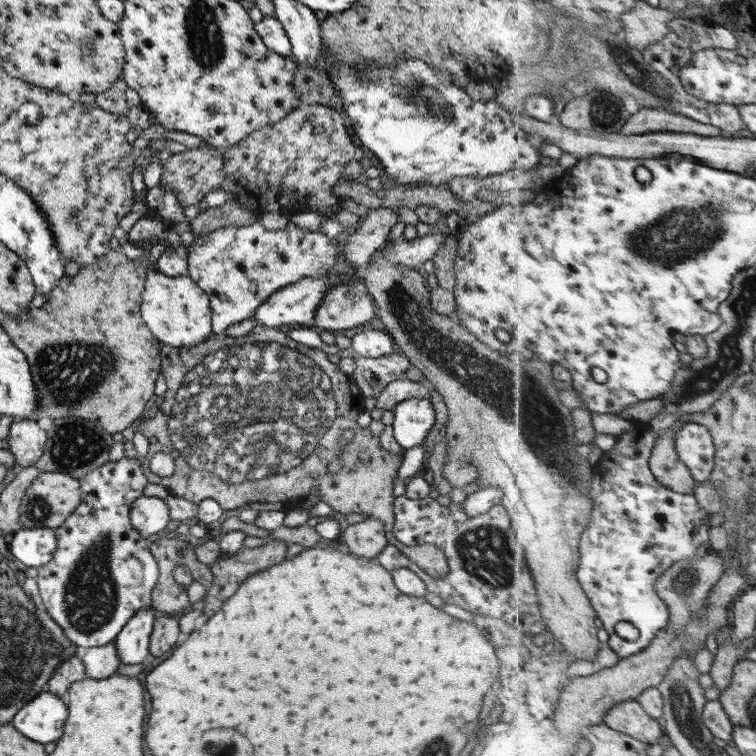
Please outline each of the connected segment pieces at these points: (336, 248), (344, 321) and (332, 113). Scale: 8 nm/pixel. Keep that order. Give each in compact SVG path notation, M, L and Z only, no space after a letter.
M257 220L250 226L196 235L188 246L187 275L209 296L213 332L220 334L236 322L253 318L263 301L288 284L304 277L335 279L338 275L334 266L341 258L341 244L320 231L306 231L292 222L285 229L272 231Z
M352 283L333 286L315 312L315 325L326 331L348 330L364 324L377 323L373 297Z
M313 104L292 109L280 122L252 132L242 142L224 148L222 154L225 179L220 189L230 193L229 202L253 212L260 219L270 213L320 212L341 204L342 201L332 196L332 189L344 176L346 164L359 157L360 150L348 134L343 115L328 105Z

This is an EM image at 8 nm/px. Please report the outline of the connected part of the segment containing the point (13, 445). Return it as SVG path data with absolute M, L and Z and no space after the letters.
M32 419L15 420L7 435L15 464L22 467L32 466L45 451L47 430L43 430Z

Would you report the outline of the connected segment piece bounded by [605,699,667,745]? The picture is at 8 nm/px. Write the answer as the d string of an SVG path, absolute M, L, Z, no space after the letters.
M637 700L621 702L609 711L606 724L650 745L661 744L666 735L660 722Z

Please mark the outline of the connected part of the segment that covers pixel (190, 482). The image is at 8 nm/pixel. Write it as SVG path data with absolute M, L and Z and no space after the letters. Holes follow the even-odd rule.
M200 343L193 347L171 347L162 345L161 347L161 372L167 382L167 390L163 394L164 403L159 407L156 415L148 420L140 420L136 428L143 436L148 438L149 451L141 462L142 470L145 472L148 482L160 484L167 487L171 494L182 498L201 501L205 498L213 498L224 510L232 510L240 505L251 504L252 502L308 502L308 494L320 496L322 502L326 502L334 511L348 514L357 512L367 514L368 518L378 519L385 526L385 535L389 544L394 546L408 557L418 568L430 574L434 578L442 577L448 570L447 558L441 548L432 546L430 543L417 544L416 546L406 546L395 539L393 534L394 519L393 502L397 499L393 493L393 482L397 477L398 468L403 461L403 451L390 452L386 450L379 441L379 436L370 430L369 426L359 426L356 423L358 415L366 410L365 397L352 379L352 376L340 371L338 364L332 363L320 348L314 348L309 356L322 370L331 378L332 390L338 406L336 418L331 427L320 439L318 446L312 454L309 454L298 466L283 472L282 474L267 476L262 480L250 480L238 485L221 481L217 477L200 473L194 470L187 459L174 447L169 432L171 424L169 416L172 406L176 402L176 393L181 387L182 379L192 368L202 360L202 350ZM344 431L353 431L353 439L349 444L340 447L337 442ZM157 452L165 452L172 455L176 468L172 476L161 477L150 470L150 459ZM333 456L338 456L342 462L342 468L338 472L328 471L329 461Z

